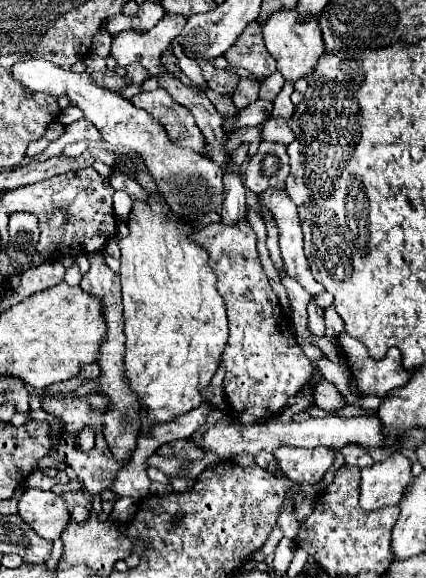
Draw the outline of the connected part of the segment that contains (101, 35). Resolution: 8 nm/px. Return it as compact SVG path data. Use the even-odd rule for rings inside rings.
M101 28L93 37L92 50L107 60L110 56L111 43L113 35L107 32L104 28Z

